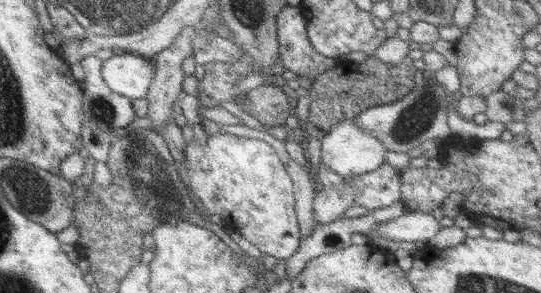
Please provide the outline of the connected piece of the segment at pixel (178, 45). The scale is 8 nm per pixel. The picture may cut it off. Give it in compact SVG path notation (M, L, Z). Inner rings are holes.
M190 25L180 30L179 34L176 35L176 38L173 38L170 46L157 52L152 59L154 74L147 93L144 96L144 98L148 100L147 111L144 117L149 120L149 128L146 129L158 132L159 128L168 119L172 119L171 106L172 103L177 100L178 94L182 92L180 82L182 82L182 78L185 76L180 64L182 64L182 60L184 60L184 58L188 58L188 56L191 56L193 53L191 40L195 35L196 28L197 26Z

